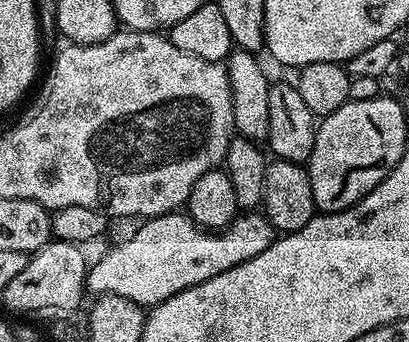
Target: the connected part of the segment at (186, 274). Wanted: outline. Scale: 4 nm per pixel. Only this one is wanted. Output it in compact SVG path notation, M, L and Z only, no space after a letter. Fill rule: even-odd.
M256 210L237 215L226 227L205 230L195 224L183 211L167 212L143 221L133 236L116 244L100 261L88 269L89 293L96 296L118 294L118 298L130 298L141 306L155 306L186 290L222 274L250 258L258 258L262 250L269 248L278 233L267 216Z

